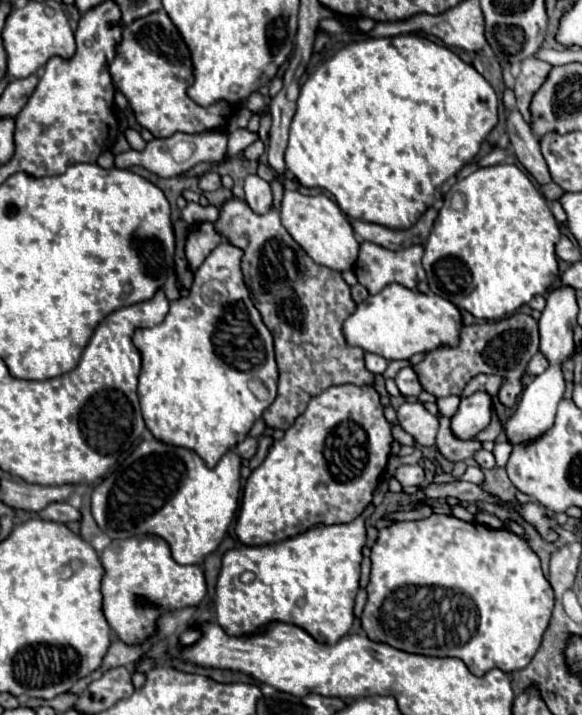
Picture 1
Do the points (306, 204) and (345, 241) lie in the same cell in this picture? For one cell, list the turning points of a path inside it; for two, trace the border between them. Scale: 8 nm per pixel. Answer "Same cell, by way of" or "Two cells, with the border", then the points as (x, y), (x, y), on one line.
Same cell, by way of (321, 217), (342, 236)

